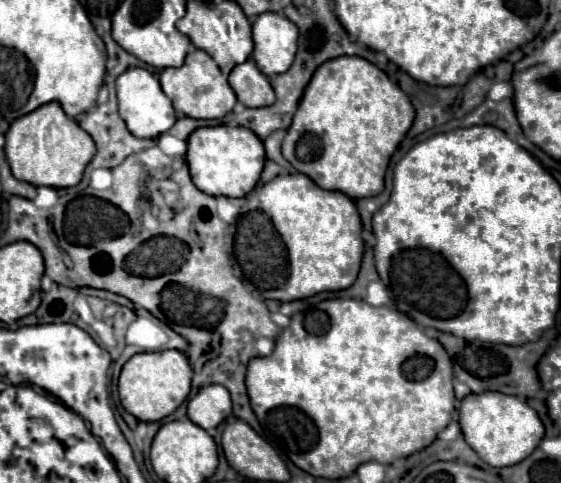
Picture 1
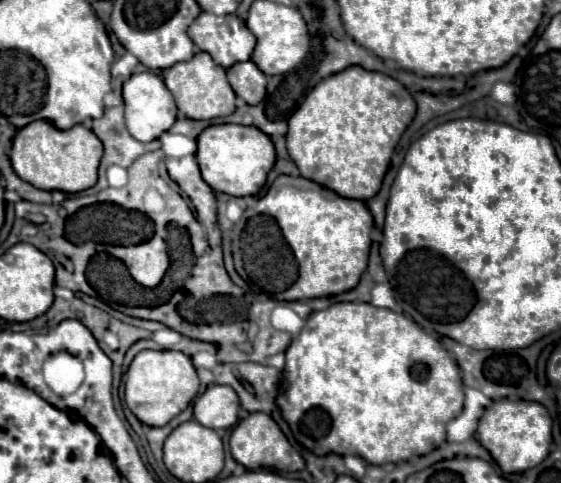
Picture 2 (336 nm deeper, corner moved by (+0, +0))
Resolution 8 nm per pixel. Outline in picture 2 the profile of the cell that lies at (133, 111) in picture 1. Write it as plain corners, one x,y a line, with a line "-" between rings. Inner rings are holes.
142,72
142,74
132,74
122,88
124,104
126,104
126,128
128,132
140,140
140,142
152,142
160,138
170,126
176,122
176,104
172,100
172,94
164,86
164,80
154,74
154,72

